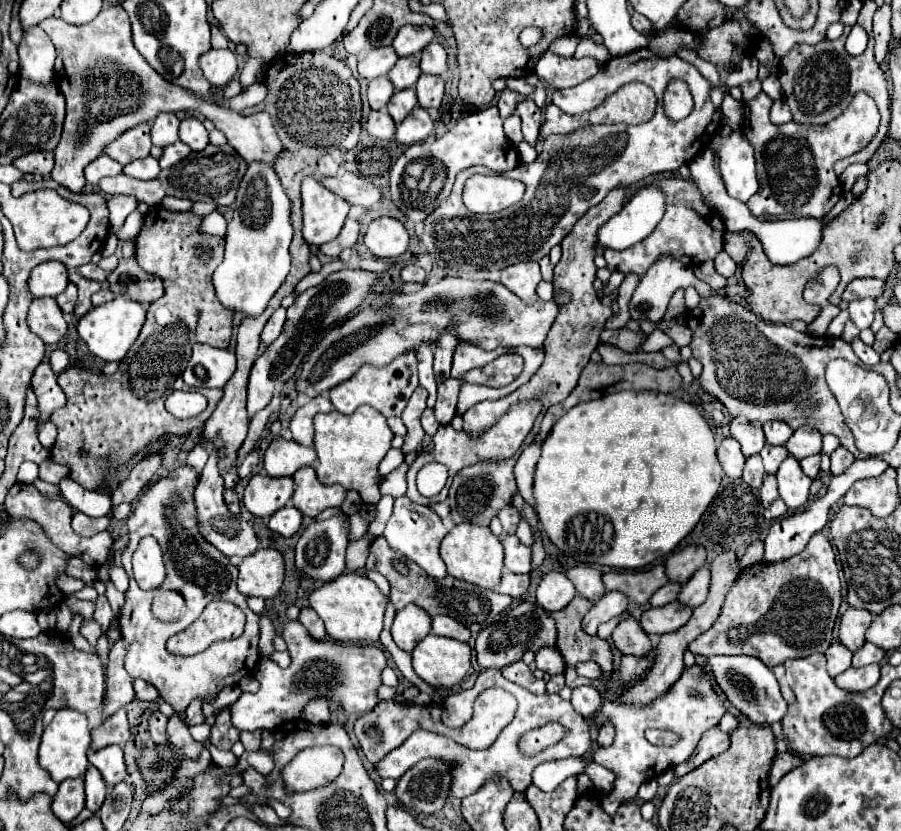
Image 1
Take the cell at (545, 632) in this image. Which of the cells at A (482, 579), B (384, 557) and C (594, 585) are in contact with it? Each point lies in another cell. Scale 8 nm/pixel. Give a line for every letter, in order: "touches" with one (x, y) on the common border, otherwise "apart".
A: apart
B: touches (495, 619)
C: apart

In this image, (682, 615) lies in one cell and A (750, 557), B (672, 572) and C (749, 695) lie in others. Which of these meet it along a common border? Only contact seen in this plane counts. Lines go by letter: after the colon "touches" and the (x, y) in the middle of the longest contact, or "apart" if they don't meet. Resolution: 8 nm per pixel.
A: apart
B: apart
C: apart

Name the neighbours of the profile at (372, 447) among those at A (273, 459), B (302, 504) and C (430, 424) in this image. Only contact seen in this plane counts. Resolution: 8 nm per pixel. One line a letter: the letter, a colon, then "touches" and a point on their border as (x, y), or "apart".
A: touches (315, 455)
B: touches (327, 484)
C: apart

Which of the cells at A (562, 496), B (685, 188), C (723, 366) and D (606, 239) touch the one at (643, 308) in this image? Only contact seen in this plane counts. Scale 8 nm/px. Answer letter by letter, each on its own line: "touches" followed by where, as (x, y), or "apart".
A: apart
B: touches (657, 258)
C: touches (717, 295)
D: apart

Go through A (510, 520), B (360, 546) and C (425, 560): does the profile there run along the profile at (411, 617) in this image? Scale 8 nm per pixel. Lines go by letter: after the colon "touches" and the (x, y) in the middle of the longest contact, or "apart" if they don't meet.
A: apart
B: apart
C: apart

